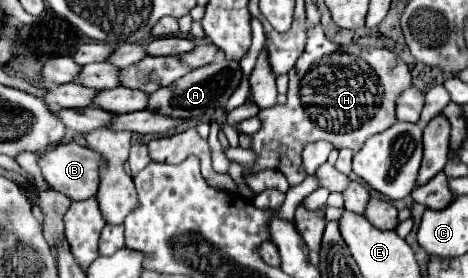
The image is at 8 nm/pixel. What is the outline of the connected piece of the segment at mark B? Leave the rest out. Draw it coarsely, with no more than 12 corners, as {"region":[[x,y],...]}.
{"region":[[76,143],[40,155],[50,187],[74,201],[96,195],[104,159]]}

